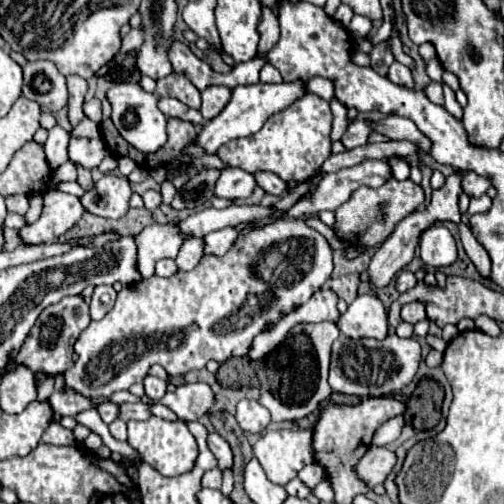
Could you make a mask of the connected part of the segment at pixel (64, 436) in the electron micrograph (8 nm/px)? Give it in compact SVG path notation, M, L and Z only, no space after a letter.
M53 421L47 431L43 433L43 443L51 443L51 445L73 445L75 437L73 431L61 427L57 421Z

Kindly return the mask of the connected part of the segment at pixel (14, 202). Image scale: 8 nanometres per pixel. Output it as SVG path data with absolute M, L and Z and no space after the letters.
M9 195L7 197L7 209L19 215L25 215L29 209L29 199L27 195Z

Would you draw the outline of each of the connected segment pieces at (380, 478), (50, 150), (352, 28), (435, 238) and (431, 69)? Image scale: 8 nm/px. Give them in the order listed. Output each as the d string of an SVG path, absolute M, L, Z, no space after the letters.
M371 445L367 455L359 461L359 477L367 483L377 485L377 483L383 483L387 479L387 475L391 473L391 469L395 467L397 463L397 455L395 451L389 451L385 447L375 447Z
M55 125L53 129L49 129L49 137L45 141L45 155L47 161L51 165L51 169L63 165L69 157L67 157L67 143L69 143L69 131L65 131L63 127Z
M353 15L353 19L351 19L351 25L349 25L349 35L353 37L353 39L361 39L361 37L367 37L369 35L369 31L371 31L371 21L367 19L367 17L363 17L363 15Z
M431 225L419 235L419 251L425 265L443 267L457 259L457 247L451 231L443 225Z
M427 59L427 61L425 61L425 71L427 71L427 75L429 75L433 81L441 83L443 67L439 67L439 61L437 61L437 59Z

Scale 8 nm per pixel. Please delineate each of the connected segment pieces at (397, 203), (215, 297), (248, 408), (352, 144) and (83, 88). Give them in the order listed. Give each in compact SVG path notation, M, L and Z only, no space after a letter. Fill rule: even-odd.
M389 179L379 189L371 189L371 187L355 189L351 193L351 197L335 209L333 231L339 237L339 241L351 241L351 245L345 247L345 259L353 259L353 257L361 255L363 251L383 243L395 231L395 225L403 217L413 213L423 203L423 199L425 199L425 195L423 195L421 185L415 185L411 179L407 179L407 181Z
M285 217L261 229L253 229L245 235L239 235L239 239L223 257L205 255L193 271L177 271L167 279L153 275L135 285L123 287L117 293L113 309L103 319L91 321L89 327L81 331L75 343L79 359L71 369L63 373L65 383L85 397L109 397L115 391L129 389L133 383L143 381L147 369L153 363L163 365L167 373L189 373L191 369L203 369L209 359L223 363L231 357L243 357L247 355L257 333L277 323L297 307L305 305L313 291L329 279L331 271L333 261L327 239L315 229L307 227L303 219ZM273 245L275 253L279 253L277 281L271 279L271 283L267 283L259 277L257 271L253 275L251 267L257 269L259 255L269 253Z
M241 399L235 417L247 433L261 433L271 423L269 411L255 399Z
M353 121L349 123L347 131L343 133L341 137L341 143L343 147L349 151L349 149L355 149L355 147L361 147L367 143L367 137L371 133L371 127L367 127L369 121Z
M67 75L69 87L69 121L71 125L79 125L83 121L83 97L87 93L87 83L79 75Z

